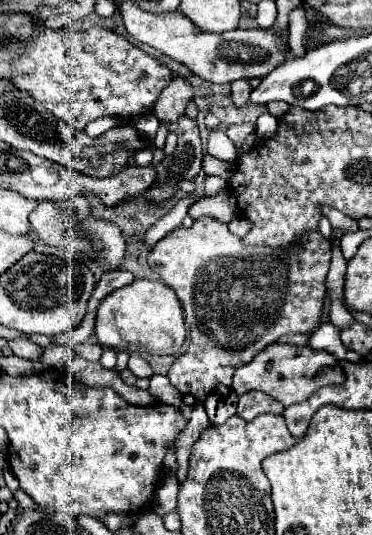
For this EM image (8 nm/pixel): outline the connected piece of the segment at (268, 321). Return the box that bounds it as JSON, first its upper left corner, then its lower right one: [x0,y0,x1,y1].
[148,218,330,402]

